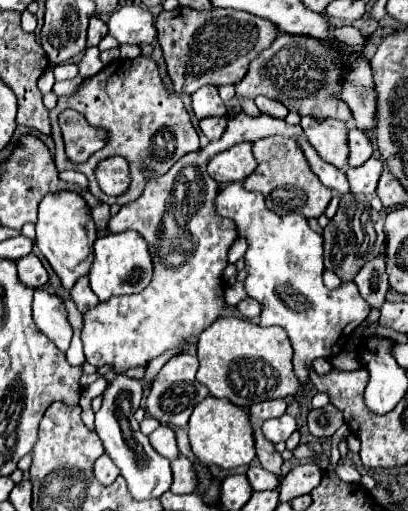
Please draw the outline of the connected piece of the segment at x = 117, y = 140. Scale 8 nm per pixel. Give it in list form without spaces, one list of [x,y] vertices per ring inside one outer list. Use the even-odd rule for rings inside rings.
[[[139,56],[135,60],[113,60],[111,64],[107,64],[99,74],[83,80],[79,84],[79,88],[69,94],[65,98],[67,108],[81,112],[87,122],[91,126],[99,126],[105,128],[109,132],[109,142],[105,144],[105,150],[95,152],[87,162],[83,164],[75,164],[65,156],[65,146],[63,146],[63,138],[61,138],[61,128],[59,128],[59,114],[61,114],[61,98],[57,108],[53,108],[49,112],[51,124],[53,124],[53,142],[55,142],[55,166],[59,172],[63,170],[79,170],[87,176],[89,180],[89,190],[91,194],[105,202],[105,204],[119,204],[125,206],[133,200],[137,200],[137,196],[141,196],[143,186],[145,186],[145,176],[143,176],[143,168],[147,168],[149,172],[157,172],[159,176],[165,174],[179,158],[183,158],[189,152],[199,150],[199,136],[189,120],[189,114],[183,106],[183,100],[169,92],[161,80],[161,72],[159,66],[153,58],[149,56]],[[109,156],[123,156],[129,162],[131,168],[131,188],[127,194],[123,196],[107,196],[101,192],[97,180],[95,180],[95,166],[109,158]]]

